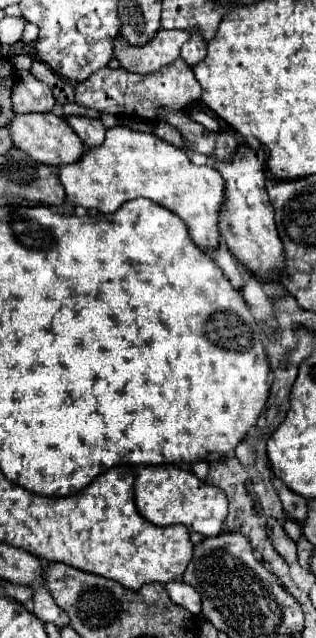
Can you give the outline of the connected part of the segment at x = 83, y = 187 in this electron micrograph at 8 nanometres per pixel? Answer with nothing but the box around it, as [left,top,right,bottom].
[58,127,224,249]

